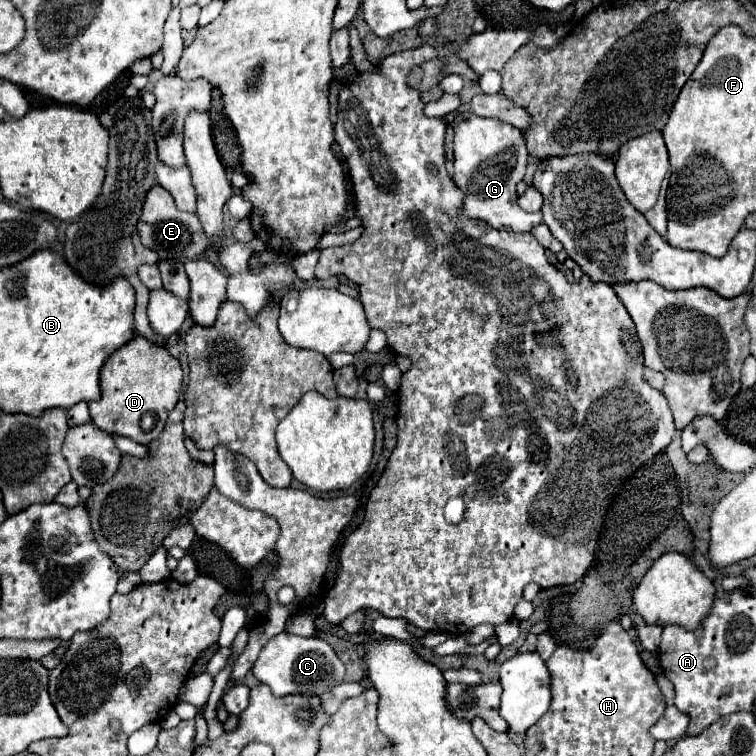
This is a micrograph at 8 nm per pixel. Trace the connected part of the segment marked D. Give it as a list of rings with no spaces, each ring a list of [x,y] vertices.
[[[135,337],[105,361],[101,369],[101,399],[87,403],[91,419],[107,433],[117,433],[147,445],[157,439],[169,411],[179,401],[183,385],[181,377],[181,363],[163,345]]]

